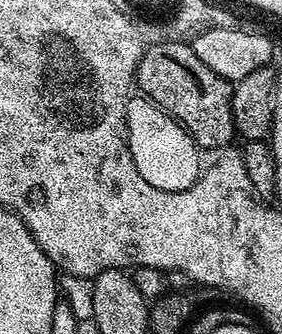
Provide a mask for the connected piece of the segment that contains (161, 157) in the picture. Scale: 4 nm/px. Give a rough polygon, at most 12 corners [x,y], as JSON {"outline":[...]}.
{"outline":[[139,94],[125,110],[130,163],[179,193],[203,172],[195,139]]}

